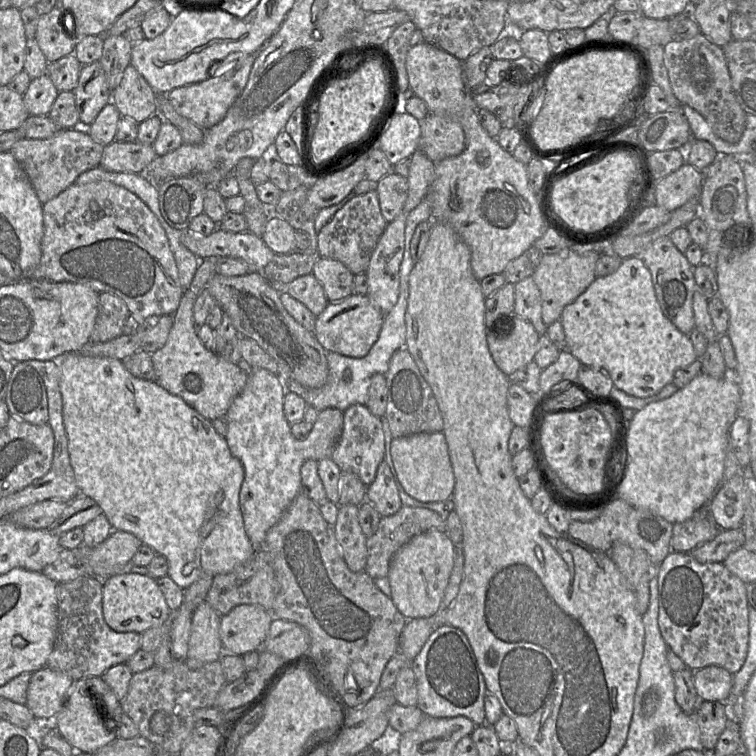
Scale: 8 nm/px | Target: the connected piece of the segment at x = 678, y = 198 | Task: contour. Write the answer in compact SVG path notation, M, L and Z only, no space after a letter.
M685 162L679 169L660 180L653 180L655 185L656 205L673 212L694 196L699 196L704 181L704 172Z

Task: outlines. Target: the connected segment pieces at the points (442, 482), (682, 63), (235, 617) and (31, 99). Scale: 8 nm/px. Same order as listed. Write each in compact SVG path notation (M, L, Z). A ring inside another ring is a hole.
M421 432L393 438L390 453L404 491L420 502L439 502L452 497L455 477L443 432Z
M699 33L688 40L671 41L664 50L669 80L678 101L699 112L719 138L738 143L746 127L747 113L734 95L723 49Z
M241 604L220 619L220 639L225 653L244 655L261 651L274 615L260 605Z
M47 73L32 79L23 94L23 102L29 115L48 115L58 93Z

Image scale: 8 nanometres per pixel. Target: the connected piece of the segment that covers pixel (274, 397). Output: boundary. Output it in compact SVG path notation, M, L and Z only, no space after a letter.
M247 369L247 382L225 415L228 424L225 439L232 455L241 461L244 468L239 504L246 534L254 547L258 547L263 545L267 531L302 492L300 470L304 462L331 458L342 434L344 414L330 407L319 411L307 437L296 439L284 415L286 388L283 381L266 369Z

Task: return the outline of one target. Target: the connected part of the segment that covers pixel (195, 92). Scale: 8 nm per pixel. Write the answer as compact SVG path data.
M231 53L210 67L206 80L174 88L167 94L167 98L177 113L207 130L224 118L230 106L243 91L255 59L256 54Z

